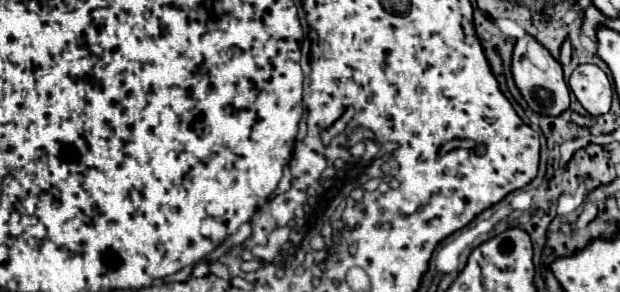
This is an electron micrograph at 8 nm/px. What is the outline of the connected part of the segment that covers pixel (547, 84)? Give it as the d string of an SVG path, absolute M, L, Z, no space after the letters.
M525 35L523 39L517 39L513 47L513 59L511 59L511 73L515 79L517 89L521 91L527 105L541 115L561 115L569 107L569 89L563 81L561 65L551 57L551 53L531 35Z

